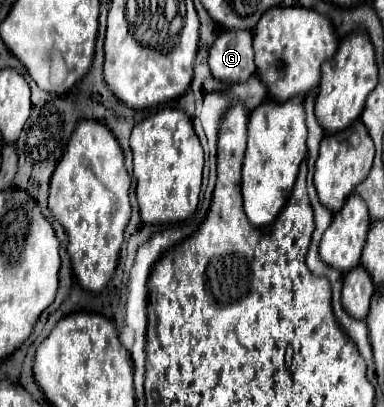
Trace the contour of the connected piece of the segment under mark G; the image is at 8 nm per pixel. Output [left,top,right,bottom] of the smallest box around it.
[208,31,256,83]

